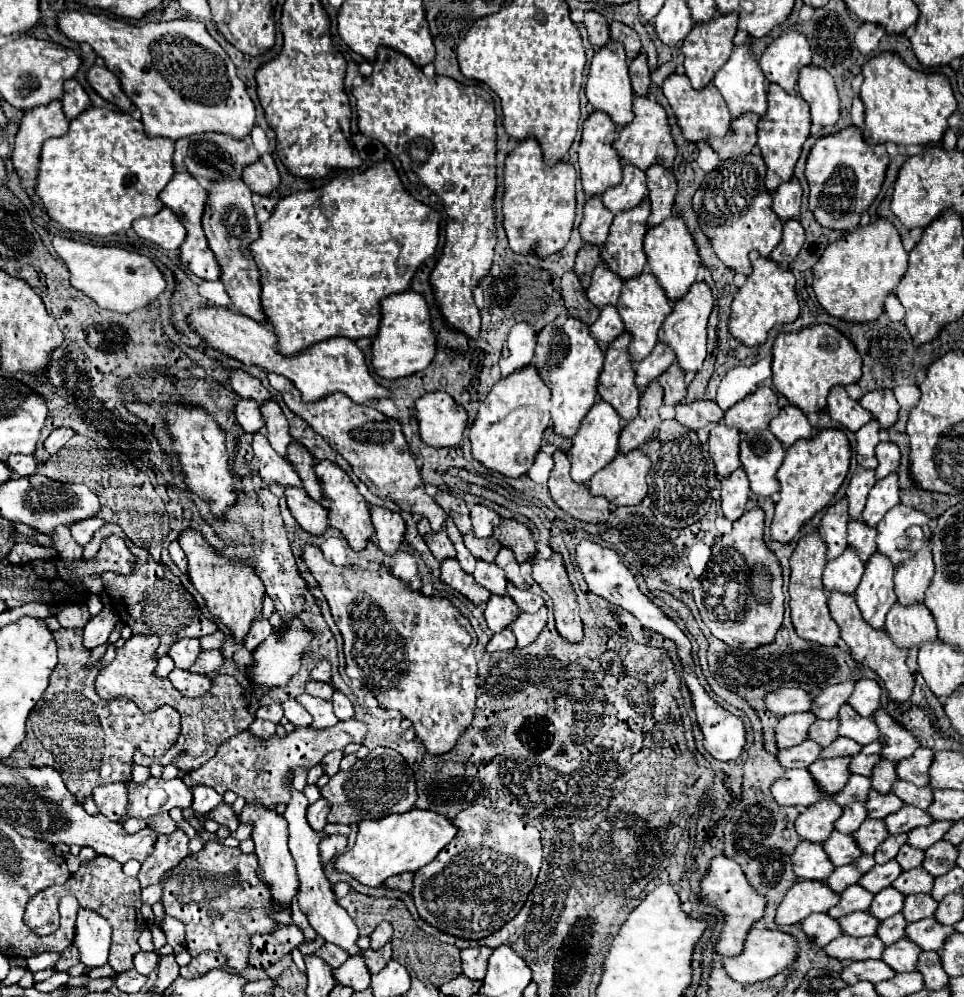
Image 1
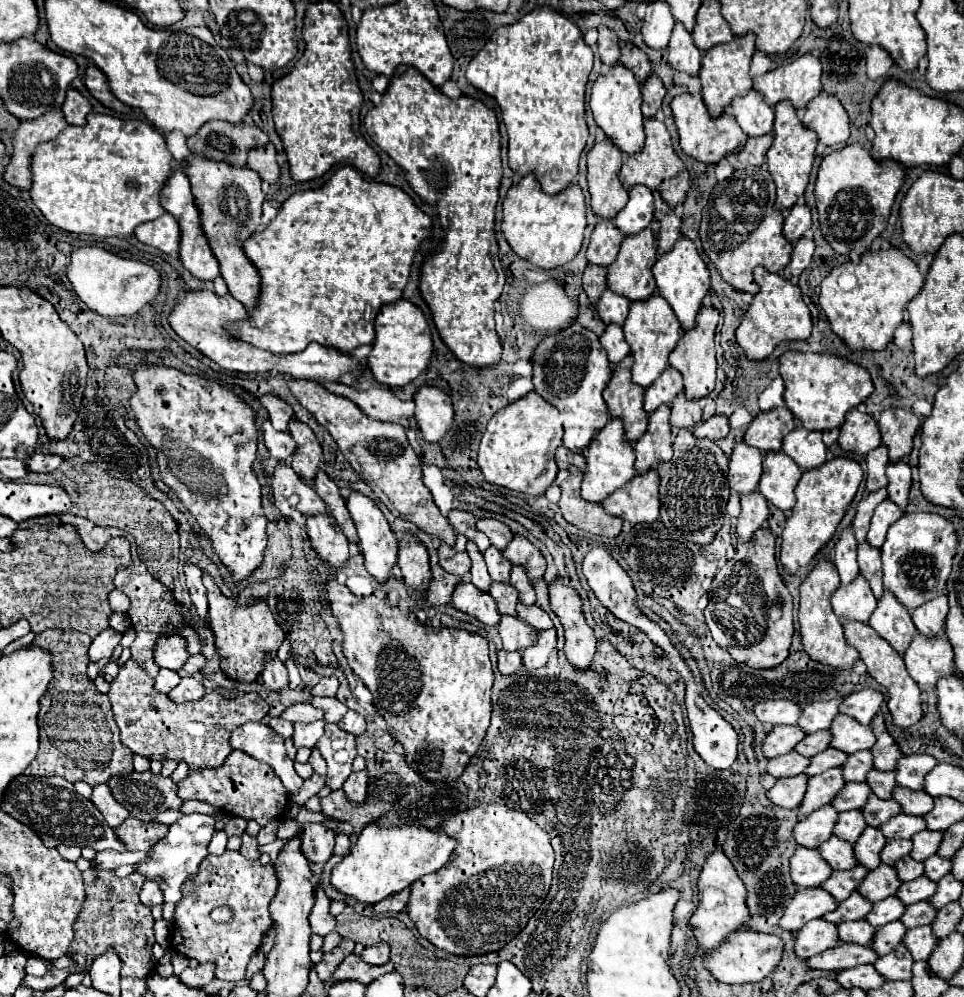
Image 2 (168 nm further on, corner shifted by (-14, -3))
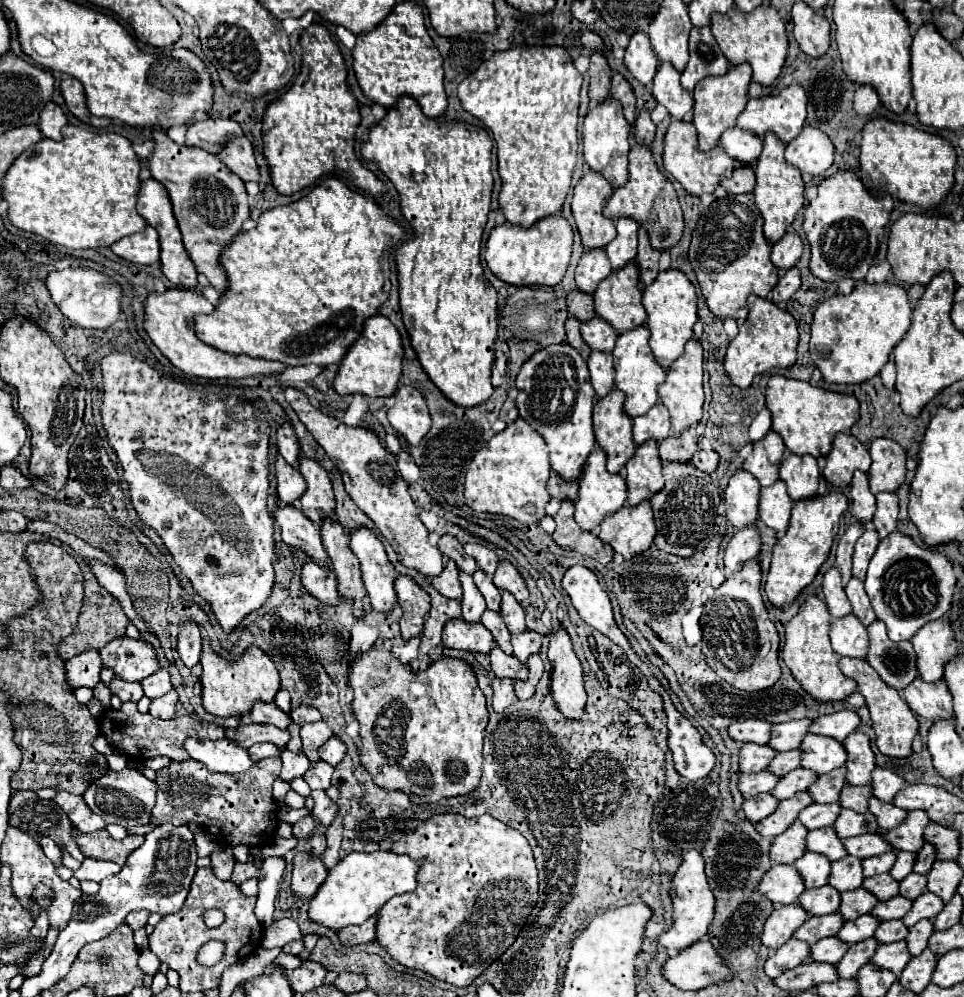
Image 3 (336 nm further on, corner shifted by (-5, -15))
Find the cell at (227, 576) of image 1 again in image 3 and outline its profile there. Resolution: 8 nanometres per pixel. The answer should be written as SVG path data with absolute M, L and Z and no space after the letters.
M200 625L202 637L204 637L204 647L202 647L202 675L200 683L204 687L202 691L202 705L208 713L220 715L220 717L230 717L230 715L246 715L254 701L272 701L278 687L280 687L280 675L272 659L258 647L248 647L238 659L226 661L222 655L212 651L212 643L208 639L208 631L204 625Z

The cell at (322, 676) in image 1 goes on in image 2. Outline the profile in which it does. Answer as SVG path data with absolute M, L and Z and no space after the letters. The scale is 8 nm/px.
M323 677L313 689L311 689L311 695L319 695L319 697L335 697L337 693L337 687L339 687L339 681L335 677Z

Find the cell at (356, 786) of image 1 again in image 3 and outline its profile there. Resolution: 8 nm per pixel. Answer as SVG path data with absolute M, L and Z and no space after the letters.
M306 815L306 817L302 817L302 819L292 827L292 833L294 833L294 837L304 839L304 837L314 835L314 827L318 827L318 823L314 823L314 817L312 817L312 815Z

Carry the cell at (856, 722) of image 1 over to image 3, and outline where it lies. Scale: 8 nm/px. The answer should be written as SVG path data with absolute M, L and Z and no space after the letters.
M808 733L800 749L802 749L802 767L818 771L818 775L830 773L832 769L846 765L846 749L836 739Z

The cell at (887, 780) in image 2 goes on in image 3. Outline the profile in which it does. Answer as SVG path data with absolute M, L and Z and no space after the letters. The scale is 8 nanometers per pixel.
M844 785L842 795L840 795L840 805L846 809L854 809L858 813L868 811L868 801L870 801L870 785L854 787L854 785Z

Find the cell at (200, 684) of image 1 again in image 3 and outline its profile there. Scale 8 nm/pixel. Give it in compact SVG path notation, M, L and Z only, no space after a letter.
M170 689L166 695L152 699L148 713L158 719L172 719L176 715L176 703L178 703L178 693L176 689Z

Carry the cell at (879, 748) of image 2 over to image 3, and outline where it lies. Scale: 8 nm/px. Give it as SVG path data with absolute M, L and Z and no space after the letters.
M854 731L844 739L844 747L848 751L846 781L850 785L870 785L870 775L876 769L876 757L870 749L870 737L862 731Z

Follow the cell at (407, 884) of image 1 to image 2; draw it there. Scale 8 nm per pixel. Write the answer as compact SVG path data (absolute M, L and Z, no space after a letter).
M399 891L399 893L391 895L389 899L383 899L383 903L377 903L377 905L373 905L373 911L375 911L377 915L391 913L391 911L399 913L399 911L403 911L403 909L405 909L405 905L407 905L407 899L409 899L409 891Z

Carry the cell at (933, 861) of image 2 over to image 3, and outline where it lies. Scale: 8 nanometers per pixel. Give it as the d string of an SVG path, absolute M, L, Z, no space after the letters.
M910 873L906 879L900 881L900 895L904 895L906 899L916 899L926 891L926 877L918 875L918 873Z

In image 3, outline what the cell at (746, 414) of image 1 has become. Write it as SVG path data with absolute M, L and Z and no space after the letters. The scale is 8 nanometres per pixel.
M768 431L760 441L752 443L752 453L744 461L744 469L750 471L762 487L772 485L778 479L778 465L784 457L786 445L776 431Z

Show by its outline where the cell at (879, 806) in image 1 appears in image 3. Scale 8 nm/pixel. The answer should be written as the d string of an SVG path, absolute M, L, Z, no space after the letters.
M844 809L834 823L834 829L836 829L840 839L848 839L848 837L854 837L854 835L876 833L878 821L870 813L856 813L856 811Z

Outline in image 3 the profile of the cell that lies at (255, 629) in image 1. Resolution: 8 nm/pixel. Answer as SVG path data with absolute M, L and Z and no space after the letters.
M256 703L250 711L250 719L254 723L272 723L280 729L286 729L290 723L290 717L276 703Z

